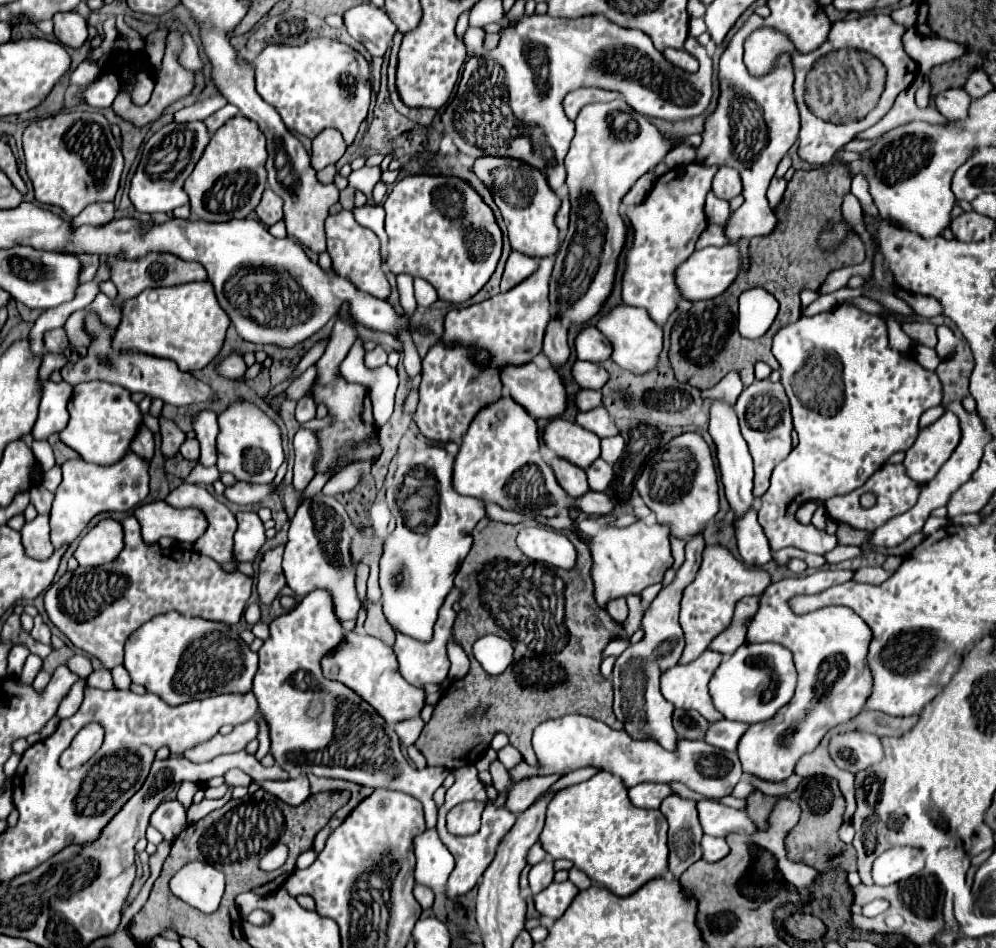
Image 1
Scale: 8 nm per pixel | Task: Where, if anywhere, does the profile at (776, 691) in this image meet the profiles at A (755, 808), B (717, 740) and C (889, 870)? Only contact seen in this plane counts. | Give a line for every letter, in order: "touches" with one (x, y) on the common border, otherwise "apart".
A: apart
B: touches (736, 720)
C: apart

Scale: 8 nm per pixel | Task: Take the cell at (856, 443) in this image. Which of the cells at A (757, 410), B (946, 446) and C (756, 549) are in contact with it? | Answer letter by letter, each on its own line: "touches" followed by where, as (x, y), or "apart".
A: touches (789, 403)
B: touches (914, 441)
C: touches (763, 530)

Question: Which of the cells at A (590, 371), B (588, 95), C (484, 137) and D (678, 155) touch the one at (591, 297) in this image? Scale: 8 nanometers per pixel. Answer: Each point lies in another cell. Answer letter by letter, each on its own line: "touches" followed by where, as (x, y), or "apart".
A: apart
B: touches (591, 103)
C: touches (567, 153)
D: touches (668, 152)

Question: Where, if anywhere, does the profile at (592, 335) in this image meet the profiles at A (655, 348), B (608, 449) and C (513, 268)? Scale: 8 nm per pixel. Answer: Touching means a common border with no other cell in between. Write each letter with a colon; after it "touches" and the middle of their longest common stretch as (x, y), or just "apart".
A: touches (607, 339)
B: apart
C: apart

